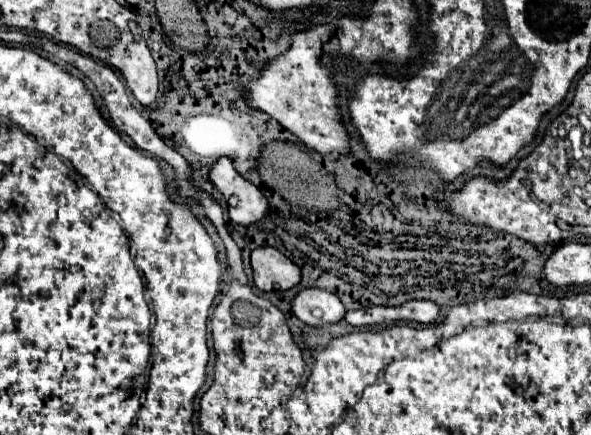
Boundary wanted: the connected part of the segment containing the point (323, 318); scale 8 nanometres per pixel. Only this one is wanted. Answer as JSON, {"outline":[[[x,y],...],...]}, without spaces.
{"outline":[[[305,288],[293,300],[293,312],[305,324],[317,328],[341,322],[347,310],[335,294],[319,288]]]}

